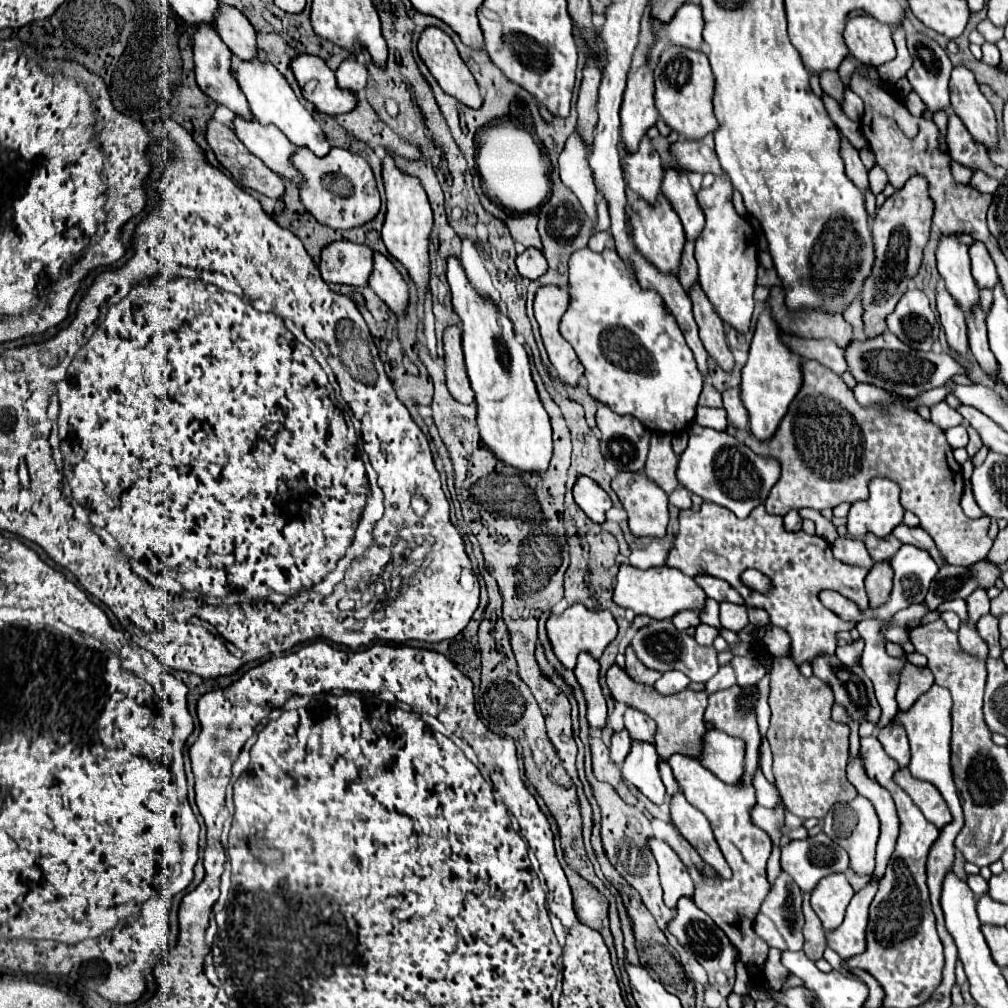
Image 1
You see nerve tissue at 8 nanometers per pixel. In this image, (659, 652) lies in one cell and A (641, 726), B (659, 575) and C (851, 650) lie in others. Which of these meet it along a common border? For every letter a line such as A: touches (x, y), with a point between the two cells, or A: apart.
A: apart
B: touches (661, 619)
C: apart

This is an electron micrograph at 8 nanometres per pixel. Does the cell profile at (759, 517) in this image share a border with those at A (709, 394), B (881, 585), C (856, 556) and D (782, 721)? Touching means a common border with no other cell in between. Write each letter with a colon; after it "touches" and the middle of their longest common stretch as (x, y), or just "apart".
A: apart
B: touches (865, 589)
C: touches (843, 562)
D: touches (793, 661)

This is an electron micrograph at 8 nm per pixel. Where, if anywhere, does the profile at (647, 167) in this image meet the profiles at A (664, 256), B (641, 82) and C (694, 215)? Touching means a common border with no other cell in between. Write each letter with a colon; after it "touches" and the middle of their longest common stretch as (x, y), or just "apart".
A: touches (650, 203)
B: touches (637, 148)
C: touches (662, 179)

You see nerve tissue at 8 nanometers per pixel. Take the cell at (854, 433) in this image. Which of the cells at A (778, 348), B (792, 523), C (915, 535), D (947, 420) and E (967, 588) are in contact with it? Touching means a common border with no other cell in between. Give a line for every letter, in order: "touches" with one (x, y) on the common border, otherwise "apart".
A: touches (786, 411)
B: touches (791, 510)
C: touches (933, 541)
D: touches (937, 425)
E: touches (962, 565)

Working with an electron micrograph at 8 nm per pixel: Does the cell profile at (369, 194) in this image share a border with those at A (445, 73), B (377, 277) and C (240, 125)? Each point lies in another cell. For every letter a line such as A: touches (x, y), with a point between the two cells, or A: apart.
A: apart
B: apart
C: touches (294, 167)

